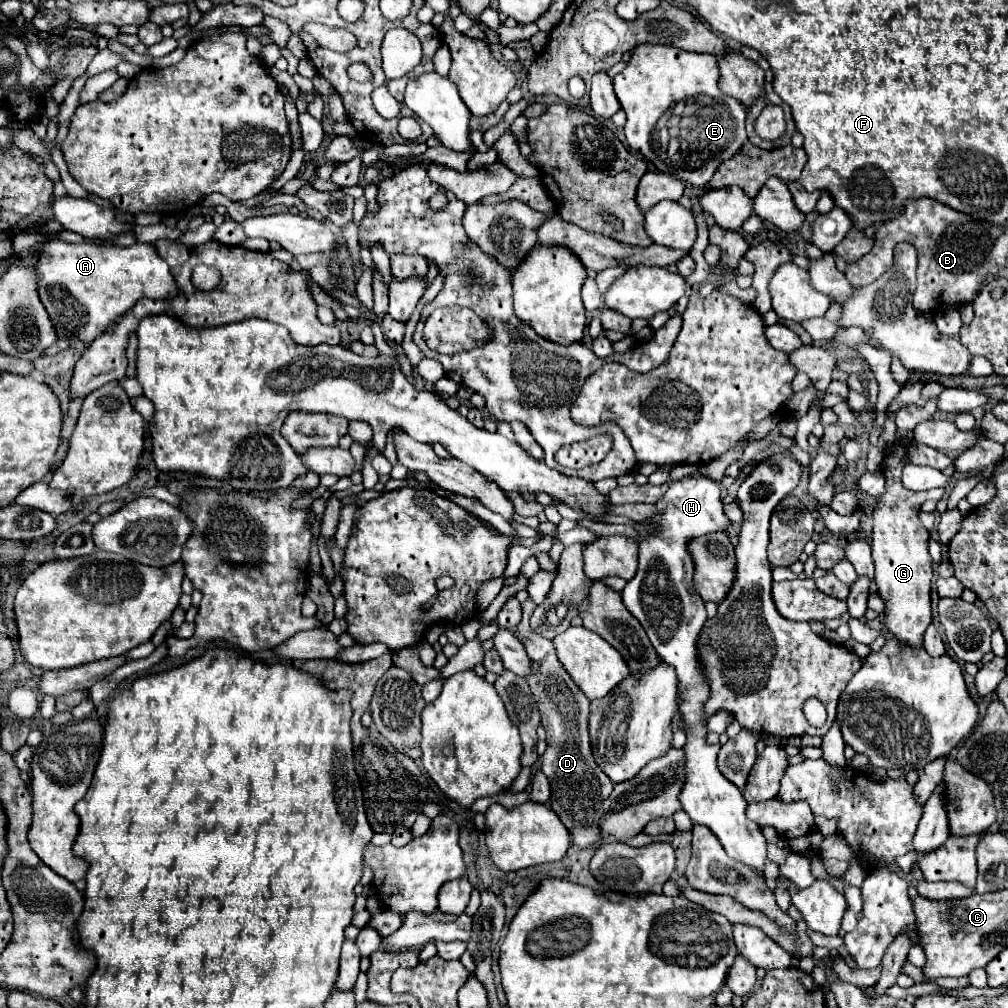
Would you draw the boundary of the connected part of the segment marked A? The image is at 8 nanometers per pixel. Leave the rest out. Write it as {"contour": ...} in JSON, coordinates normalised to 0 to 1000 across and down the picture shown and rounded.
{"contour":[[[50,238],[44,240],[40,246],[40,256],[36,260],[36,270],[40,274],[38,278],[38,292],[44,302],[44,306],[50,312],[52,321],[56,323],[58,331],[71,331],[79,335],[85,343],[97,335],[103,325],[111,319],[115,319],[117,313],[121,313],[125,308],[129,308],[139,296],[169,296],[175,294],[175,280],[169,272],[167,262],[155,252],[155,246],[151,242],[139,242],[121,246],[121,244],[97,244],[93,240],[83,242],[69,242],[63,238]]]}

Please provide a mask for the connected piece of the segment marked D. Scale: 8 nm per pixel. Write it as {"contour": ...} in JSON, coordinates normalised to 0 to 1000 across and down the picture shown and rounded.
{"contour":[[[524,594],[518,597],[518,617],[512,623],[514,633],[518,635],[524,651],[530,655],[532,663],[528,663],[528,671],[524,671],[524,679],[528,683],[528,690],[536,702],[538,720],[544,728],[544,742],[536,752],[538,766],[548,778],[548,790],[544,800],[556,810],[560,819],[567,827],[567,837],[573,841],[585,841],[593,837],[593,817],[595,810],[599,808],[597,796],[607,786],[607,774],[599,770],[597,762],[591,758],[587,750],[585,730],[583,730],[583,708],[585,708],[585,694],[571,683],[569,675],[563,671],[556,655],[552,655],[552,647],[548,637],[538,633],[526,623],[526,609],[530,607],[532,599]]]}

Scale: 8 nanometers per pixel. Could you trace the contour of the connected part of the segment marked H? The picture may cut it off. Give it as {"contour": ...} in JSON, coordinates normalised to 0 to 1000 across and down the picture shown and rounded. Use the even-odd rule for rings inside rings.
{"contour":[[[698,472],[679,474],[665,480],[663,488],[651,498],[653,510],[645,516],[631,518],[629,524],[635,532],[633,538],[633,567],[619,581],[617,597],[639,621],[647,641],[655,653],[671,665],[673,671],[673,704],[679,716],[679,764],[681,774],[673,788],[679,806],[696,819],[702,819],[716,835],[722,849],[738,855],[750,863],[758,861],[760,831],[754,819],[740,812],[740,794],[736,786],[716,770],[710,760],[714,738],[704,740],[700,736],[700,708],[698,698],[704,692],[700,669],[692,653],[690,635],[698,617],[702,615],[698,595],[688,581],[688,558],[683,548],[683,540],[704,528],[720,528],[726,518],[720,514],[714,498],[714,480]],[[643,520],[649,526],[643,526]]]}

